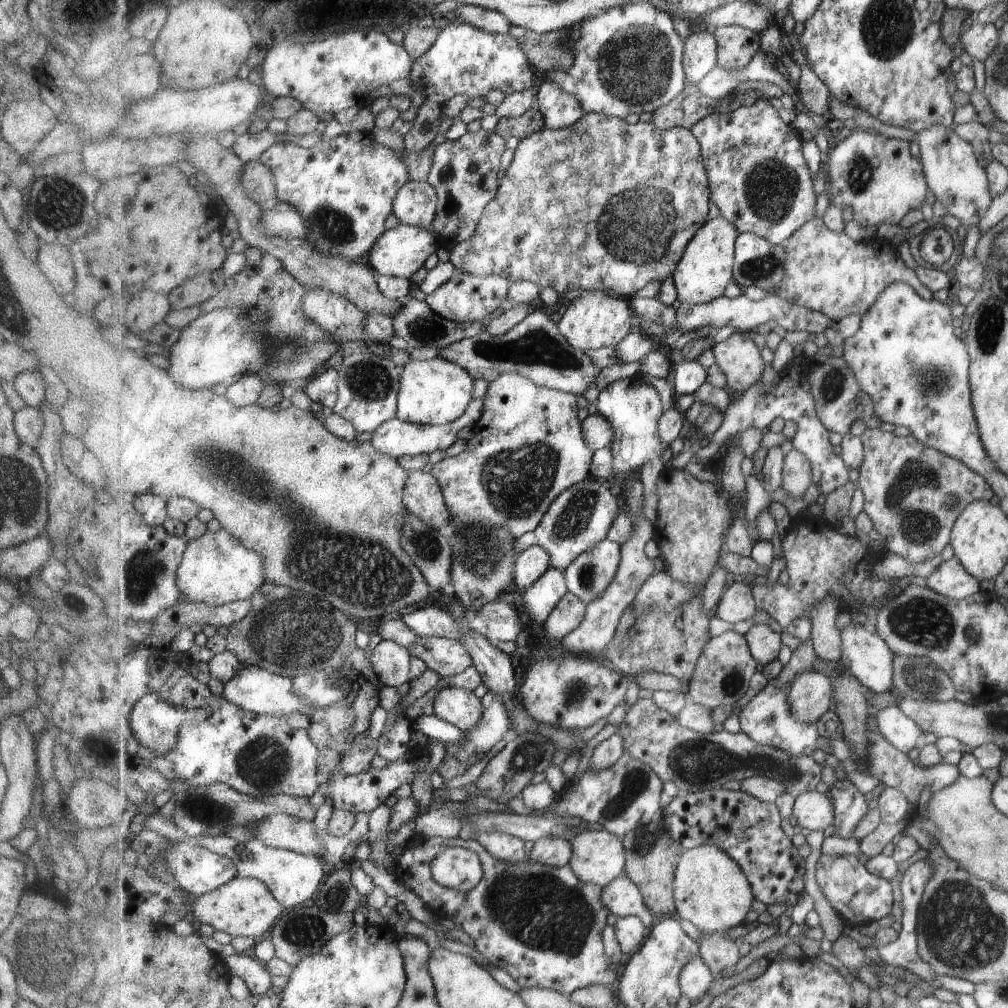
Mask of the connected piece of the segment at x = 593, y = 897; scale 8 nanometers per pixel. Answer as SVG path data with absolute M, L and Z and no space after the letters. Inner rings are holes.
M417 836L409 846L404 846L402 848L399 860L396 862L396 872L398 873L401 881L407 888L413 890L425 904L429 905L431 911L433 912L445 912L451 916L451 920L456 924L457 928L462 929L469 937L473 940L474 947L489 961L492 967L497 969L502 969L506 971L519 985L520 988L543 988L552 989L556 992L561 992L563 995L572 996L577 990L583 989L593 984L603 984L612 987L617 978L619 979L619 972L617 968L611 964L611 958L607 956L605 952L605 946L603 942L603 933L605 928L607 928L607 916L612 914L612 911L607 908L607 904L603 901L604 888L600 885L594 883L585 883L579 876L577 872L573 872L571 866L567 867L551 867L545 864L540 864L535 860L525 860L523 864L513 864L509 860L497 860L497 856L494 856L489 852L487 848L480 841L478 842L465 842L461 838L441 838L440 836L433 838L423 838L423 836ZM463 846L462 848L467 848L468 850L473 850L481 860L484 868L484 878L471 890L470 892L463 893L459 890L454 890L451 888L446 888L444 885L435 882L435 878L432 874L432 864L435 859L441 855L445 849L452 847Z

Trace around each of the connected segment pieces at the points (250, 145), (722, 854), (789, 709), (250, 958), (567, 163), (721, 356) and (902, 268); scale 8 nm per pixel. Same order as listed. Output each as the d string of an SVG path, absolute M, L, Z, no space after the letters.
M265 129L258 134L246 133L239 136L231 149L240 160L243 160L247 164L249 161L258 162L260 157L269 148L278 143L282 143L280 134L275 134L275 132Z
M703 844L685 851L678 864L675 880L675 915L690 921L701 932L727 932L746 924L753 917L751 906L756 897L751 882L741 864L717 844Z
M775 680L771 681L739 712L740 727L758 744L775 746L783 752L791 752L793 756L810 756L814 750L819 749L817 740L821 736L820 726L817 722L797 720L793 714L792 697L789 696L791 684L793 680L779 687L775 685Z
M251 953L232 955L224 958L224 962L232 976L239 977L246 983L252 995L264 996L273 988L273 976L266 964Z
M586 113L573 127L552 130L544 128L523 139L514 152L514 159L505 174L502 174L499 193L486 207L484 216L476 229L475 235L469 240L454 245L450 251L450 262L463 273L473 275L498 275L513 283L532 281L543 287L553 288L564 296L572 290L584 290L586 293L600 291L613 294L616 297L631 299L637 297L637 292L643 290L651 282L663 281L673 277L677 264L680 264L685 250L709 221L709 208L712 202L712 188L708 170L704 164L700 141L690 129L684 127L661 130L653 122L637 122L629 125L619 117L609 117L602 113Z
M735 331L724 342L716 344L712 348L712 352L716 358L716 364L720 367L721 371L726 375L726 386L735 394L741 394L755 386L761 380L767 364L761 358L761 350L757 348L757 344L753 342L753 338L749 338L749 333Z
M822 218L805 224L782 246L787 250L787 260L785 278L777 288L777 296L823 312L833 321L855 314L865 316L873 304L877 304L881 294L895 283L909 284L925 300L934 301L932 290L921 281L915 269L906 266L892 244L876 238L853 242L845 232L829 230Z

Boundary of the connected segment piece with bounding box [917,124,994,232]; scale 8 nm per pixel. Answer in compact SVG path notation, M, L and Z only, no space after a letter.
M933 124L917 134L920 145L920 162L924 165L929 189L947 210L947 214L957 218L966 228L975 231L983 216L993 204L990 182L986 168L983 168L973 152L970 142L955 134L953 127Z

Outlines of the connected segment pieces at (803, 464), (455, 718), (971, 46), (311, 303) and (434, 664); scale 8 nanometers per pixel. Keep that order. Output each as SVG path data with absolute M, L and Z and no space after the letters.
M793 449L784 458L782 488L793 499L804 499L813 484L812 463L805 454Z
M443 688L434 698L434 714L464 732L477 728L477 724L485 720L485 704L473 692L463 688Z
M973 24L963 36L961 44L972 58L985 64L999 47L1001 32L994 24Z
M311 289L302 308L323 331L337 336L339 342L360 341L366 333L368 315L352 301L324 289Z
M419 637L419 642L409 648L411 658L425 663L426 668L439 677L456 676L473 665L468 650L461 641L444 637Z

